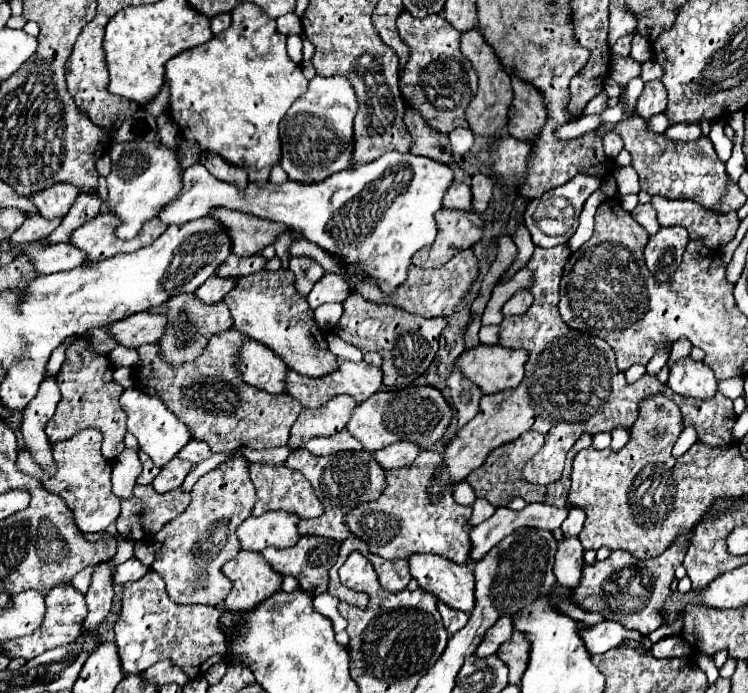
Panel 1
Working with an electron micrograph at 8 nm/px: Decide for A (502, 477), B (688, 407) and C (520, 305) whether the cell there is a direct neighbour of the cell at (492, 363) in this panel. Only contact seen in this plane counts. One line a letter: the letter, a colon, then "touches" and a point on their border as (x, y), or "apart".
A: apart
B: touches (524, 369)
C: apart

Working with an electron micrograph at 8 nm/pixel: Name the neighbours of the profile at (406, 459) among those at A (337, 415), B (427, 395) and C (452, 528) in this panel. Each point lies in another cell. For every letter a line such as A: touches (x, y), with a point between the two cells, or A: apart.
A: apart
B: touches (399, 441)
C: touches (406, 465)

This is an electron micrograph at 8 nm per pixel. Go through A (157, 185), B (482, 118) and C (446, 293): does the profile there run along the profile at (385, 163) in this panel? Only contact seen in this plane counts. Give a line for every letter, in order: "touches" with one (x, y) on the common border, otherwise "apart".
A: touches (175, 196)
B: apart
C: touches (379, 287)

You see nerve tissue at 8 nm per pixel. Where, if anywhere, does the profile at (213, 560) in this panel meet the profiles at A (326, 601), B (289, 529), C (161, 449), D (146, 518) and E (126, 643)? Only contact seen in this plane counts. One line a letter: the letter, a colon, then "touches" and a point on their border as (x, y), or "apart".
A: apart
B: touches (236, 531)
C: apart
D: touches (175, 518)
E: touches (175, 601)

